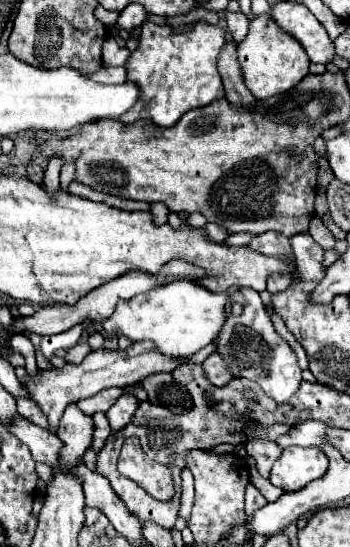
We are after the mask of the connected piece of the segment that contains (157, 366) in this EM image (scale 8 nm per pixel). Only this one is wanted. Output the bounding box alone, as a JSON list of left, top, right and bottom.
[23,342,179,432]

